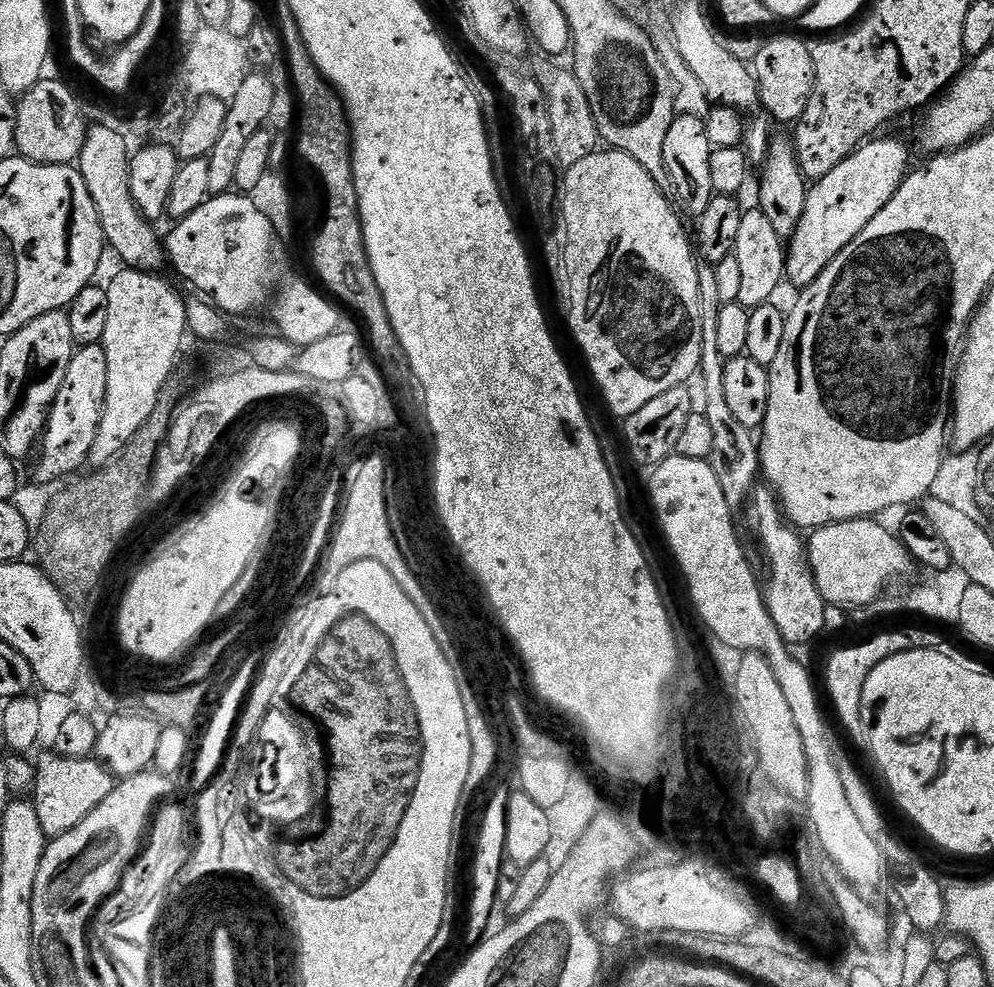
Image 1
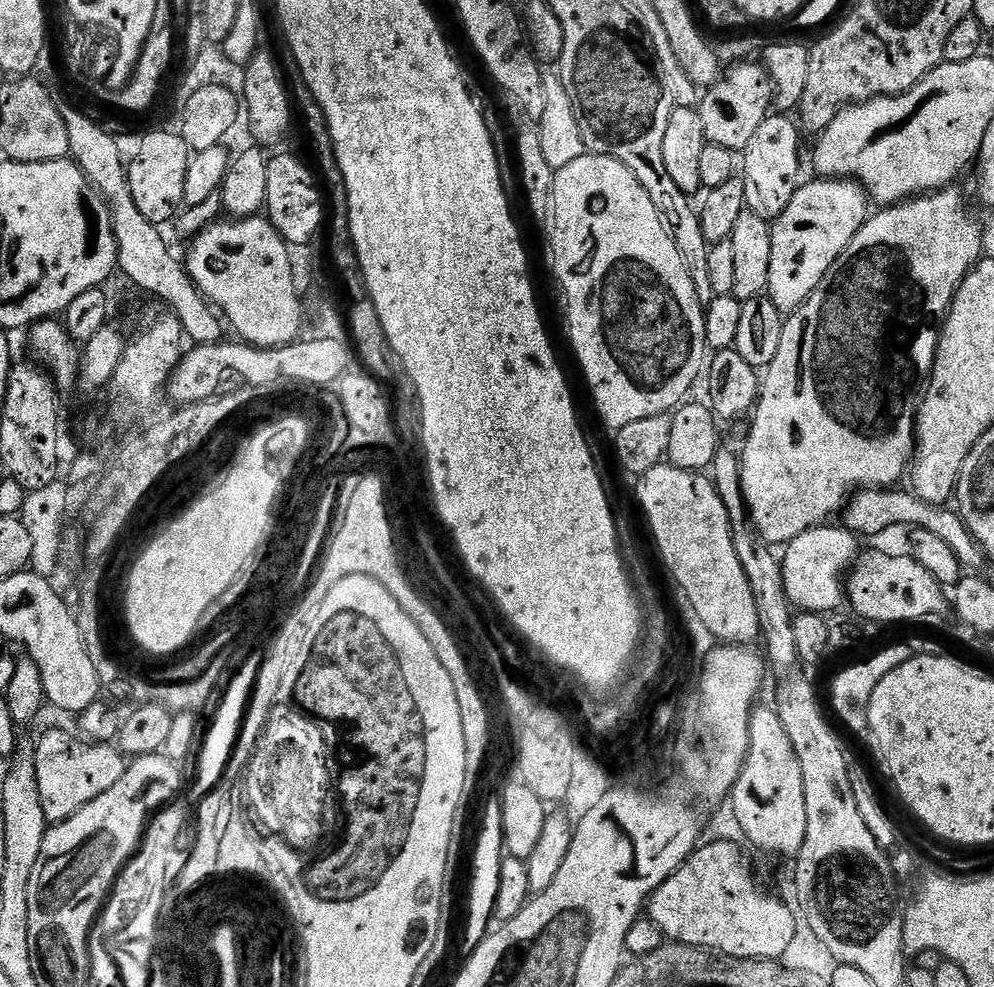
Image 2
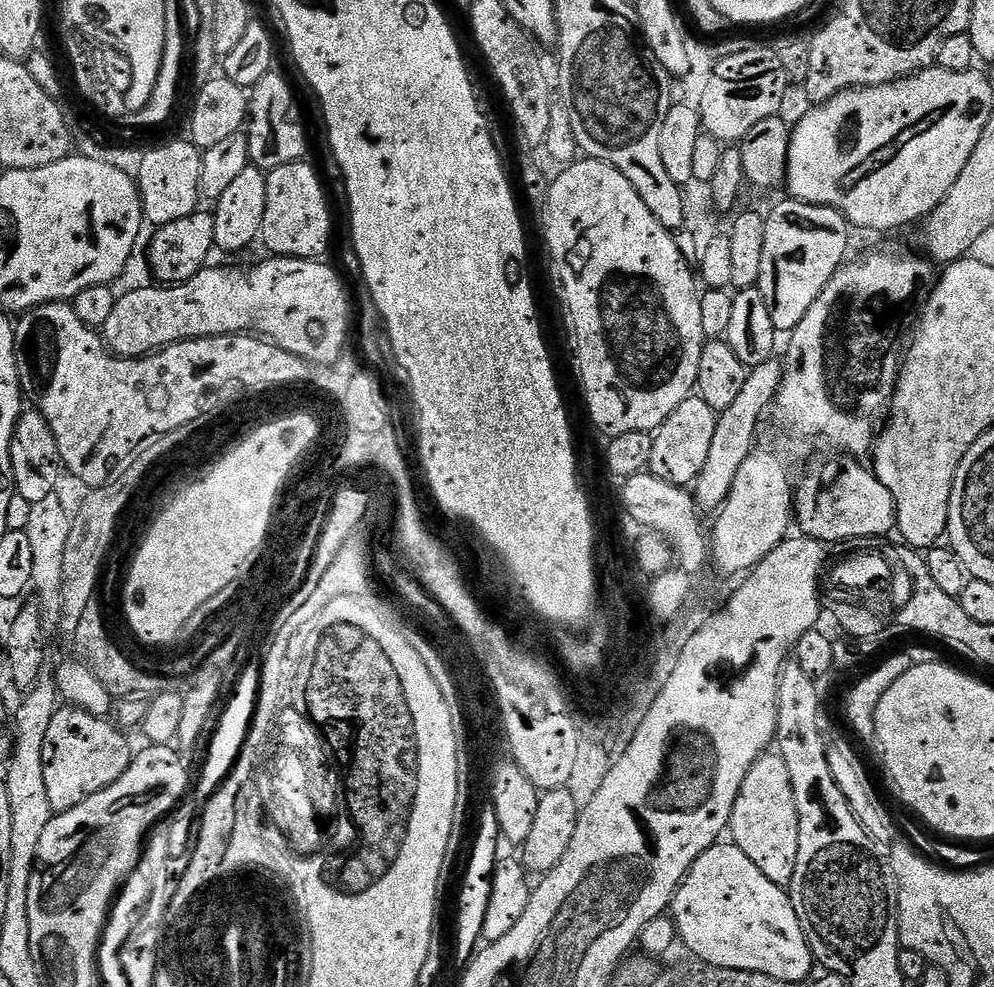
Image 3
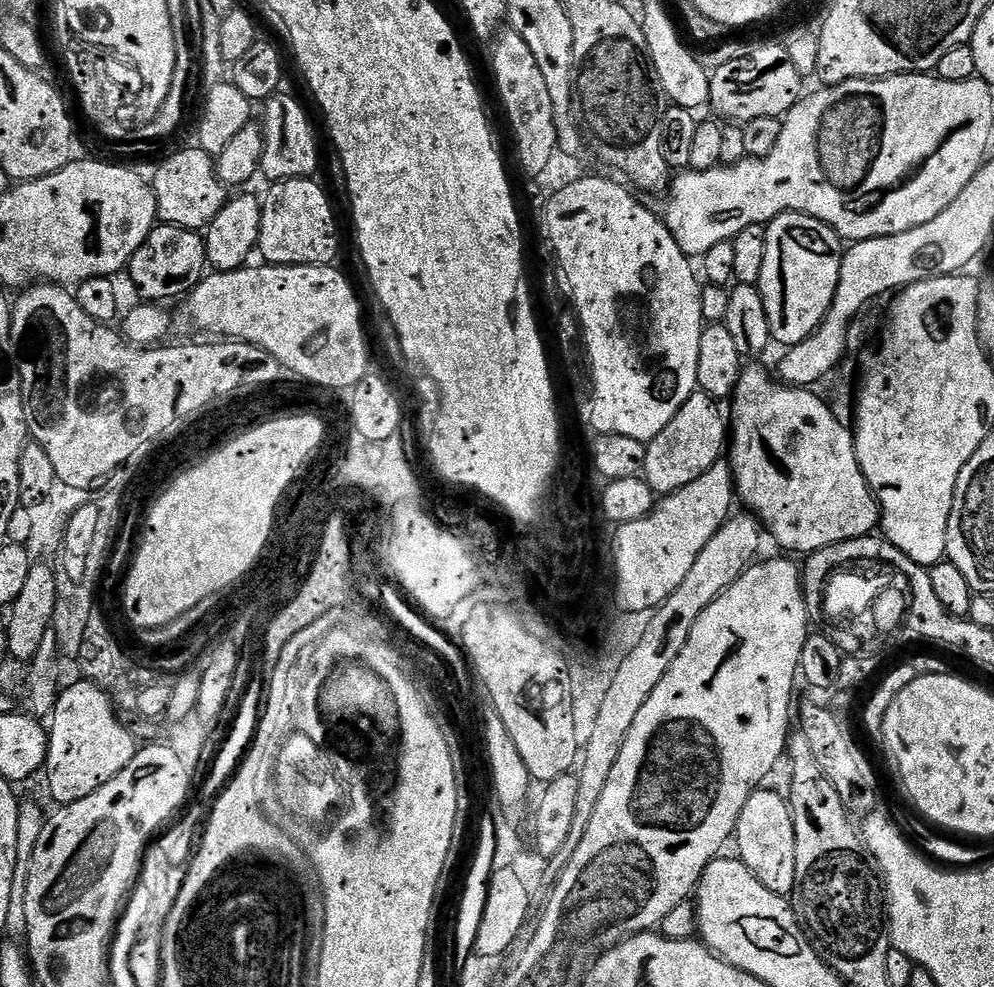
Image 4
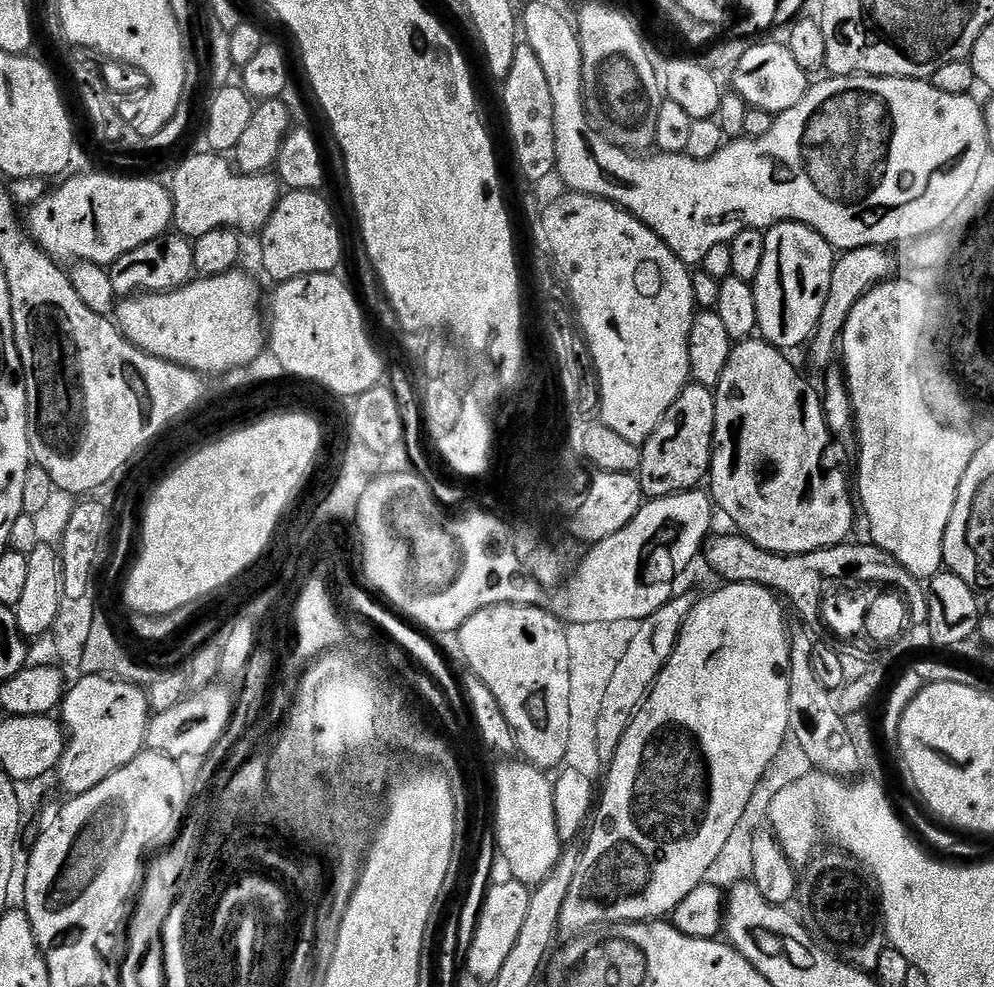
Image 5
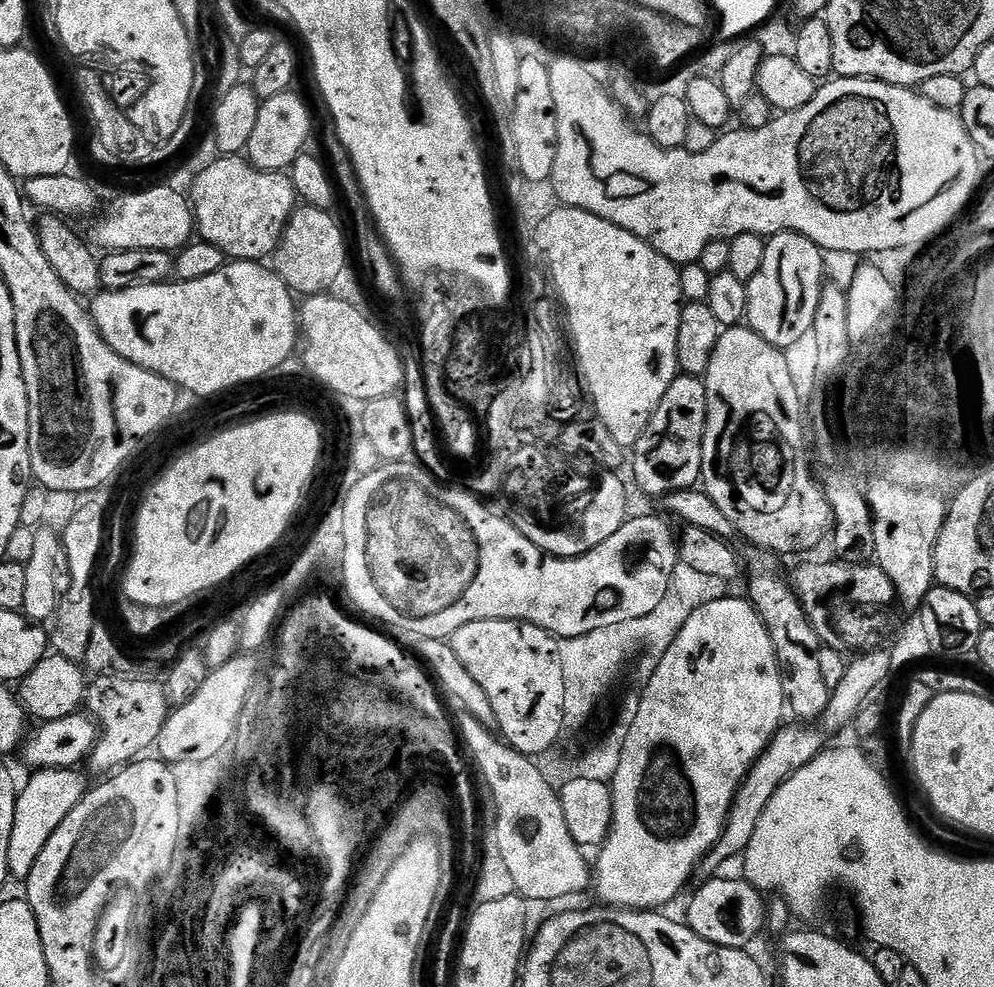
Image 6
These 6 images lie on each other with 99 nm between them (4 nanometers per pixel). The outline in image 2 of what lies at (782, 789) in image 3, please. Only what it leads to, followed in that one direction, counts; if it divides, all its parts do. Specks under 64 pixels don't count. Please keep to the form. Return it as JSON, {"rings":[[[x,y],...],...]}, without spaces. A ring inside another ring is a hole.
{"rings":[[[757,707],[750,722],[748,739],[748,757],[732,788],[730,805],[736,815],[736,824],[744,831],[744,836],[756,848],[764,852],[773,852],[776,858],[797,857],[806,838],[806,794],[802,786],[802,766],[798,766],[798,754],[794,754],[794,742],[782,726],[782,718],[771,707]]]}

